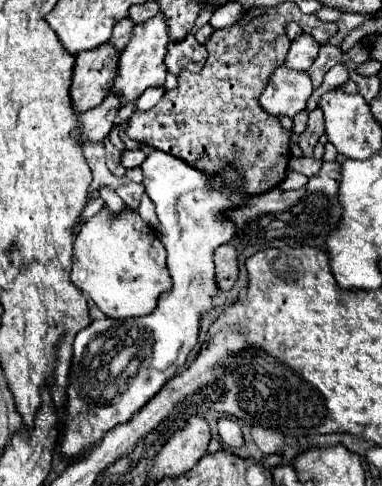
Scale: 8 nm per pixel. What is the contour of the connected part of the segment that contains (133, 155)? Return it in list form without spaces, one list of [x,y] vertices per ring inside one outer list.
[[[141,148],[139,150],[125,150],[121,160],[123,160],[125,168],[135,168],[135,166],[139,166],[145,160],[145,152]]]

